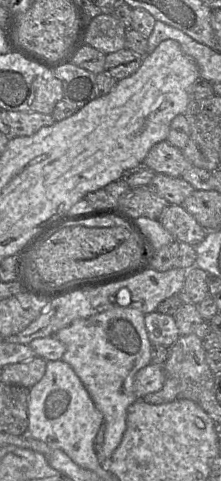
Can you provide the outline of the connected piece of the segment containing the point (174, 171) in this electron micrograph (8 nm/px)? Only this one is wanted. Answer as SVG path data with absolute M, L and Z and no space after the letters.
M166 140L155 144L148 151L143 163L155 174L161 173L171 177L181 177L192 166L180 148L171 145Z

